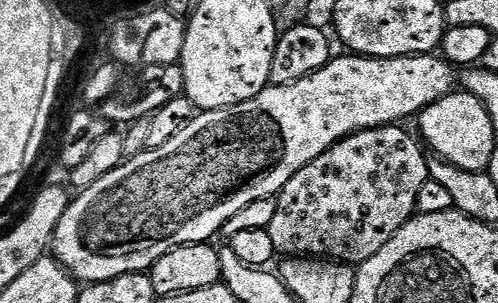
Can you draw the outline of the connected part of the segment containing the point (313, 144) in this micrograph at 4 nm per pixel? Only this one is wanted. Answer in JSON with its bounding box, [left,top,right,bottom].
[50,55,454,283]

